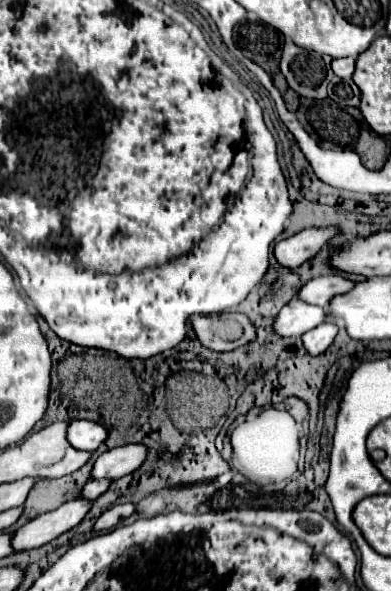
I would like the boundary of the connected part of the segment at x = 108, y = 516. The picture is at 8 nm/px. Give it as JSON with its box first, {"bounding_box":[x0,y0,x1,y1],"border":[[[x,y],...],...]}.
{"bounding_box":[95,503,135,531],"border":[[[123,503],[123,505],[115,505],[111,509],[107,509],[97,521],[95,521],[95,529],[97,531],[107,531],[115,525],[119,525],[121,519],[127,519],[131,513],[135,511],[133,503]]]}

